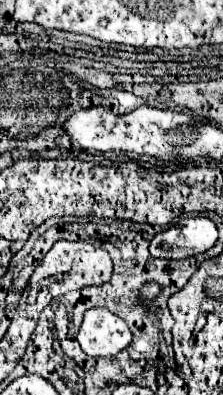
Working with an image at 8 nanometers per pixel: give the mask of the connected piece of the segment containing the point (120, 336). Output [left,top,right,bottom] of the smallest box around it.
[78,308,132,358]

